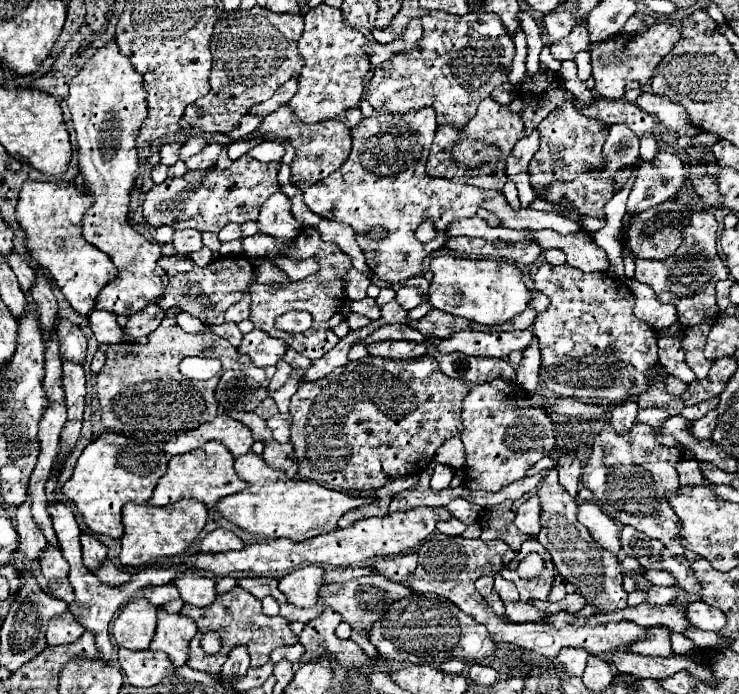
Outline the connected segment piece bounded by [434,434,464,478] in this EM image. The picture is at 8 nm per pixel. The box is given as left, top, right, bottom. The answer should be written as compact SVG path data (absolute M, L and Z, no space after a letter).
M452 436L448 438L436 452L434 456L434 462L438 464L448 464L456 470L456 476L462 478L462 468L464 468L464 446L462 446L462 440L460 436Z

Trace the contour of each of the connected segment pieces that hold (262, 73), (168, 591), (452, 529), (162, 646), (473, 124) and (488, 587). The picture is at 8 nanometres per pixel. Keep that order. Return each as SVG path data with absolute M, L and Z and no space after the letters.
M254 6L252 10L236 10L224 14L214 28L210 92L184 110L184 120L202 132L232 132L248 108L268 100L284 82L296 76L302 68L298 54L298 38L304 28L302 14L274 14L268 8Z
M170 582L170 584L164 584L164 586L148 586L148 588L144 588L144 598L148 598L150 604L154 604L154 606L162 606L162 604L166 604L170 600L178 600L180 592Z
M452 516L452 518L448 518L448 520L440 522L440 524L436 524L436 530L442 532L442 534L456 536L456 534L462 534L462 532L466 530L466 524L464 524L462 520L458 520L456 516Z
M158 608L158 628L150 644L152 652L166 652L172 666L180 668L186 664L190 654L190 640L196 636L196 624L180 614L168 614Z
M482 100L476 116L464 126L462 132L484 142L494 142L502 150L502 160L510 154L512 146L526 134L520 114L512 112L510 106L498 104L494 100Z
M480 576L476 580L476 590L478 594L488 602L488 606L498 614L504 616L504 604L500 600L500 596L494 592L494 578L492 576Z

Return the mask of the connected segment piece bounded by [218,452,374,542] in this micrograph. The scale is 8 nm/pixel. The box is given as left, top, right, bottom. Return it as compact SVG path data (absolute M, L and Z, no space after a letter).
M252 452L236 458L234 470L244 482L248 482L248 490L222 498L218 502L218 512L240 530L266 538L290 538L292 542L304 542L324 532L334 532L338 530L338 520L346 510L374 500L374 496L350 496L324 488L316 482L290 480L284 472L266 466L264 460Z

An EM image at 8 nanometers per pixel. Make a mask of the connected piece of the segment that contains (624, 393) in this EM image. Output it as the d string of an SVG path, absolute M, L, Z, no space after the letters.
M544 262L534 274L534 288L550 298L548 308L540 312L534 322L542 354L540 380L550 392L560 398L602 398L610 404L620 404L628 400L628 396L638 396L648 388L650 376L656 374L656 364L660 364L656 332L650 324L634 316L636 300L624 280L604 272L584 274L570 264L554 266Z

